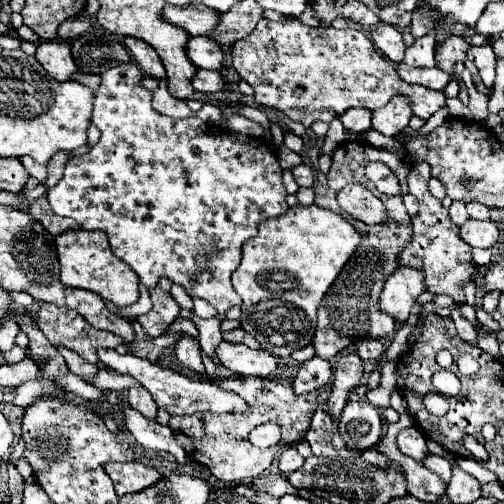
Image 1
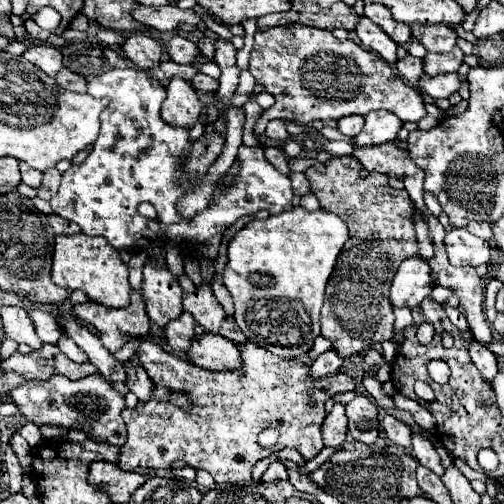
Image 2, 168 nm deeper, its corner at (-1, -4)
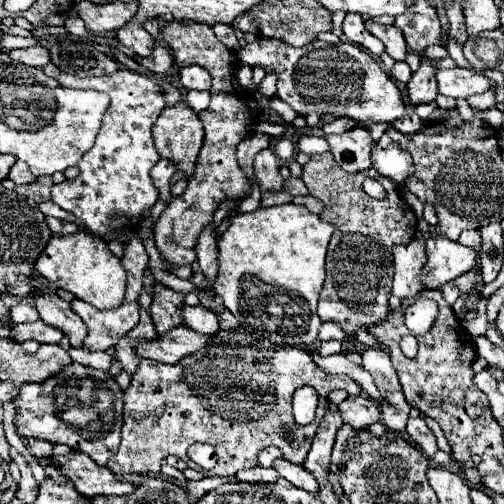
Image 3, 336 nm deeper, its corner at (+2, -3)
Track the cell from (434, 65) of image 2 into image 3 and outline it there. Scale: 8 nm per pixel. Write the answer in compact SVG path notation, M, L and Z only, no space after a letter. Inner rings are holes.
M429 59L421 61L417 73L413 73L411 81L407 83L407 99L409 105L421 105L435 101L437 95L437 81L435 81L435 67Z

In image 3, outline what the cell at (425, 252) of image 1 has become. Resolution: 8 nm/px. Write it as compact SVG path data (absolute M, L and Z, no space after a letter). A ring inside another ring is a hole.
M387 133L379 139L371 159L373 159L373 167L383 177L393 179L397 185L403 184L403 179L413 171L411 155L407 155L407 151L403 151Z

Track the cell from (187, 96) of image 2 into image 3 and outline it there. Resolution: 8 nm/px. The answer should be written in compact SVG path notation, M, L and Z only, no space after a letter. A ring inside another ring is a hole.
M181 101L165 109L153 127L153 141L159 157L175 163L175 167L191 179L203 143L203 127L197 113Z

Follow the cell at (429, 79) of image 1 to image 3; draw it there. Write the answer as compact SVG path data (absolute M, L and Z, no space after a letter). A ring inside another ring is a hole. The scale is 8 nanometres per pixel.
M443 69L437 71L437 83L439 83L439 93L455 99L467 99L477 93L485 93L489 89L497 89L497 83L485 75L473 73L469 69Z

